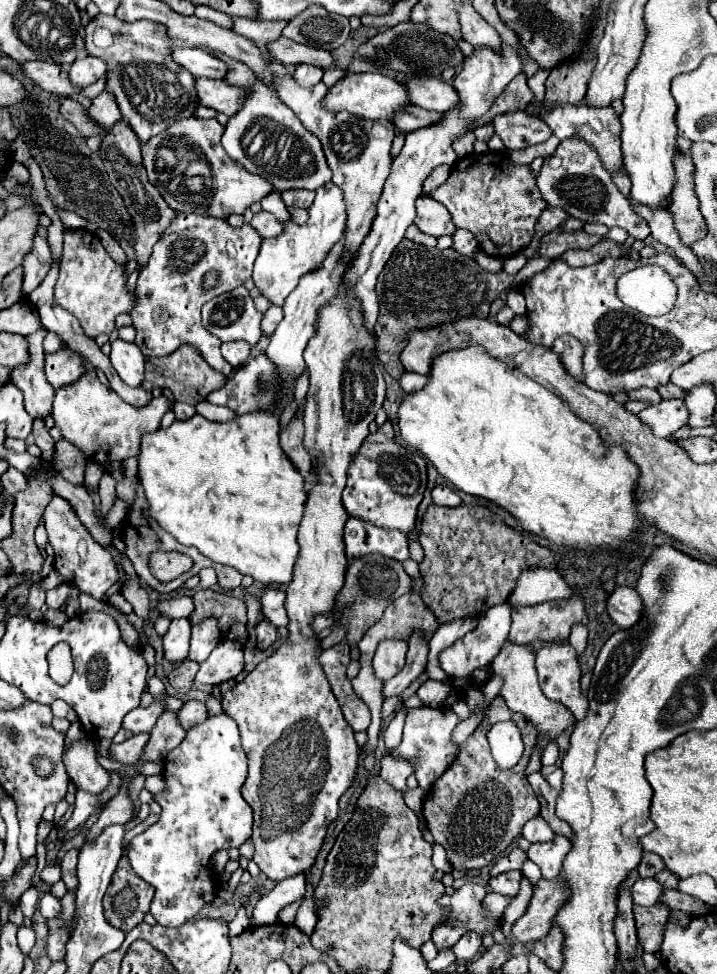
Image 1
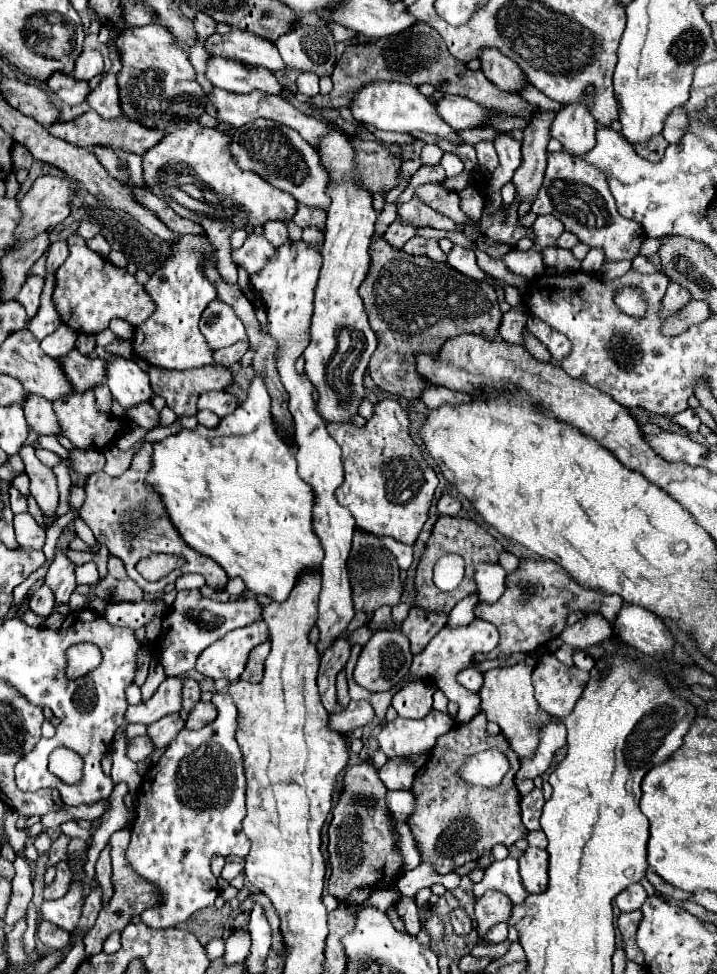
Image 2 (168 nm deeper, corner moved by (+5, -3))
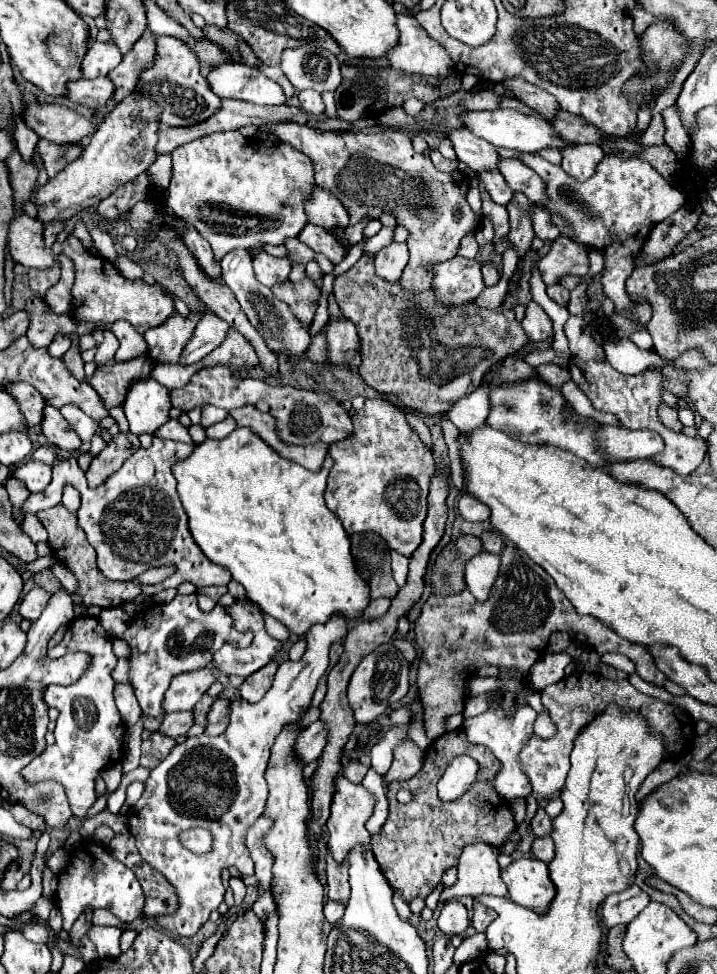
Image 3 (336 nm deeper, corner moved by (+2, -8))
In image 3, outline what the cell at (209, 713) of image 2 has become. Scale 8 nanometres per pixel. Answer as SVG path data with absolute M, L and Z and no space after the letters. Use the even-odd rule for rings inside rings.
M217 698L209 710L209 724L205 728L207 736L219 736L221 732L225 732L227 724L229 724L229 700L225 698Z

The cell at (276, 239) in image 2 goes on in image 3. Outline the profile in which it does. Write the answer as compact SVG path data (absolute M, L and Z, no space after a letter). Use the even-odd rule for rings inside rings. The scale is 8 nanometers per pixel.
M297 238L285 240L285 246L287 246L289 254L291 254L291 260L297 262L297 264L307 264L307 262L315 260L315 252L313 252L309 246L301 244Z

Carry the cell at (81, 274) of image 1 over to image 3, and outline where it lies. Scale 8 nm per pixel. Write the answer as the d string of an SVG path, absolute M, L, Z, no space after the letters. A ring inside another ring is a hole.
M69 236L63 242L63 254L73 260L75 264L75 284L73 284L73 316L79 322L107 322L113 324L117 320L127 320L133 324L133 328L141 334L145 334L149 328L161 326L169 316L175 314L175 302L169 294L165 294L165 288L149 286L143 280L127 280L123 278L117 268L99 256L93 256L85 250L85 246L75 238Z

